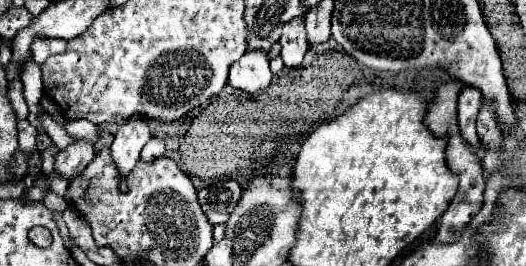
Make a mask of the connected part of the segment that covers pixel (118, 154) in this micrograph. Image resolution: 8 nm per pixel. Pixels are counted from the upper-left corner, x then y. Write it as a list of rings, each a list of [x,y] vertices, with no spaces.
[[[130,117],[118,127],[112,143],[112,157],[122,175],[128,175],[132,171],[132,167],[140,159],[142,147],[148,143],[150,137],[152,135],[146,117]]]

